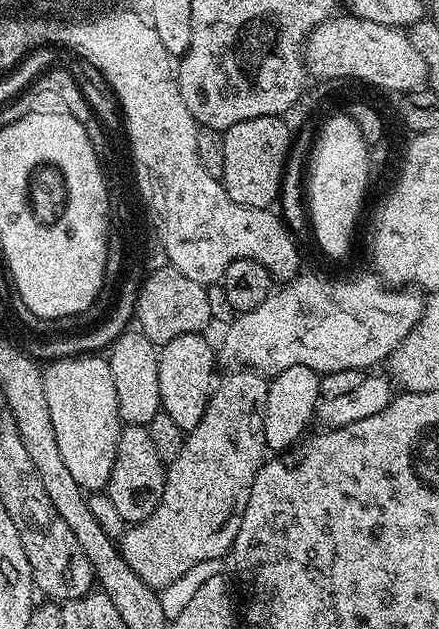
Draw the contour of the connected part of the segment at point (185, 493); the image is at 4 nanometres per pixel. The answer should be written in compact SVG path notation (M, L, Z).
M235 367L232 370L232 373L224 377L222 374L218 378L205 407L205 415L201 415L201 423L186 430L181 451L177 451L177 459L166 466L165 491L161 491L161 503L157 503L157 511L153 511L149 519L134 522L118 542L125 563L156 591L176 582L198 564L214 563L218 557L226 558L230 554L231 545L237 539L237 531L245 515L245 503L249 503L249 491L253 491L253 479L268 452L265 443L268 378L246 367Z

